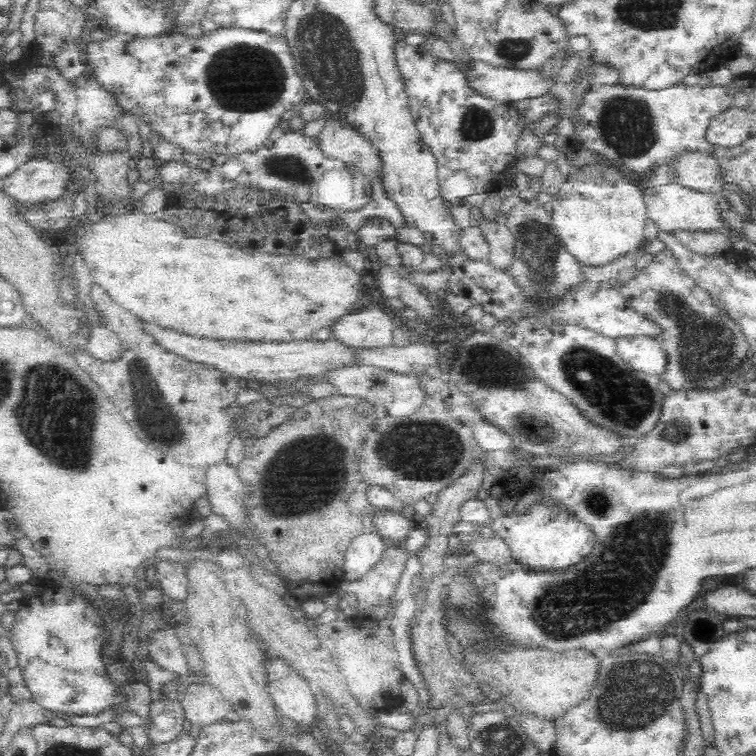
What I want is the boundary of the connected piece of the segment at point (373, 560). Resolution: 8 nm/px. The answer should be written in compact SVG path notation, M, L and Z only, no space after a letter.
M373 530L357 536L345 554L346 580L356 580L364 576L373 566L380 562L383 554L390 547L389 541Z

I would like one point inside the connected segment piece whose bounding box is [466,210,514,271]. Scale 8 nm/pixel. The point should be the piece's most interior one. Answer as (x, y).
(497, 235)

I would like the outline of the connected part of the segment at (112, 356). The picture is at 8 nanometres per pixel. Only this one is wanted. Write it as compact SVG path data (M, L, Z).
M100 323L92 325L90 329L84 350L90 352L97 363L98 360L100 364L120 363L122 341L117 334Z

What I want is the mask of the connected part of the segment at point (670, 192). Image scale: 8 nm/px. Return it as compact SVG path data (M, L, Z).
M667 183L664 185L659 185L656 187L650 187L644 190L643 196L645 197L645 203L647 204L647 218L650 218L650 220L654 220L656 222L656 226L658 226L659 232L661 234L667 234L668 236L674 236L678 234L678 232L719 232L722 231L724 226L727 224L728 220L726 220L724 217L724 214L730 213L733 210L732 202L730 202L728 197L730 194L727 193L727 196L724 196L722 192L698 192L696 190L692 190L687 187L682 187L680 185L676 185L675 183Z

